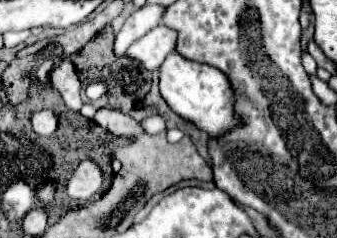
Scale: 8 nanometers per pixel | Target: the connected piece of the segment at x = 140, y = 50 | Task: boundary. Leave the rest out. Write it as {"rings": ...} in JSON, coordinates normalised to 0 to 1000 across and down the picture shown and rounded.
{"rings":[[[478,97],[442,139],[430,139],[412,172],[401,172],[371,231],[418,256],[430,290],[460,298],[484,273],[490,239],[519,214],[519,181],[525,181],[525,139]]]}

